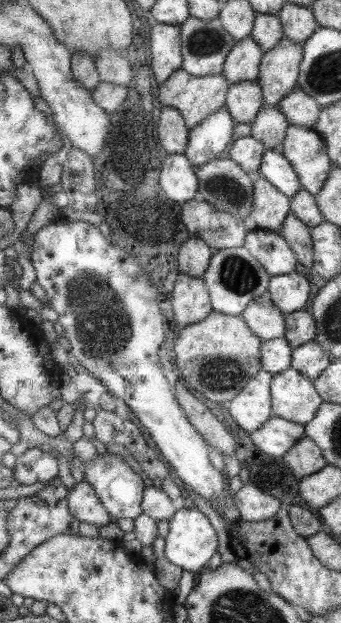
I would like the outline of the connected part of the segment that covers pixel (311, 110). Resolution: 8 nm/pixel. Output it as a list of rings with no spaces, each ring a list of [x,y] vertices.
[[[301,88],[282,99],[279,107],[291,125],[304,126],[305,128],[313,128],[322,112],[318,101],[310,94],[303,92]]]

